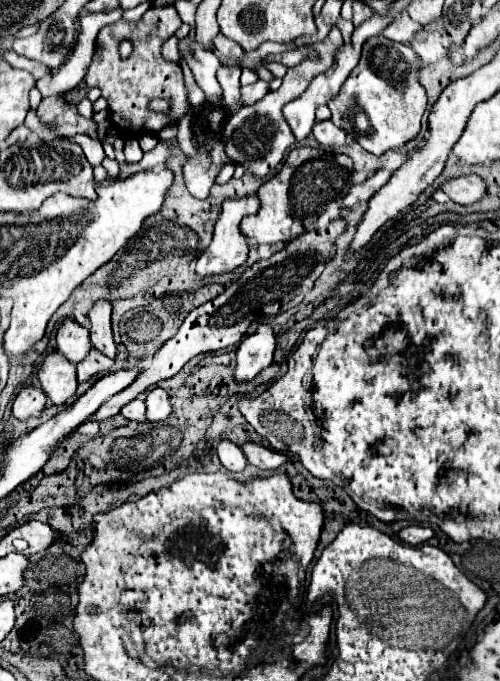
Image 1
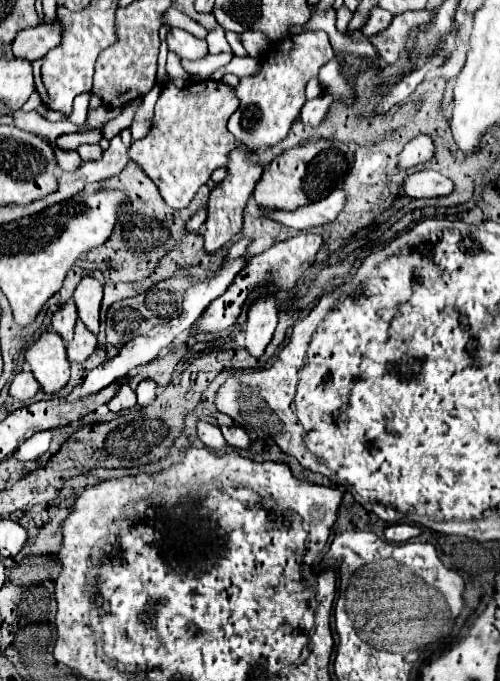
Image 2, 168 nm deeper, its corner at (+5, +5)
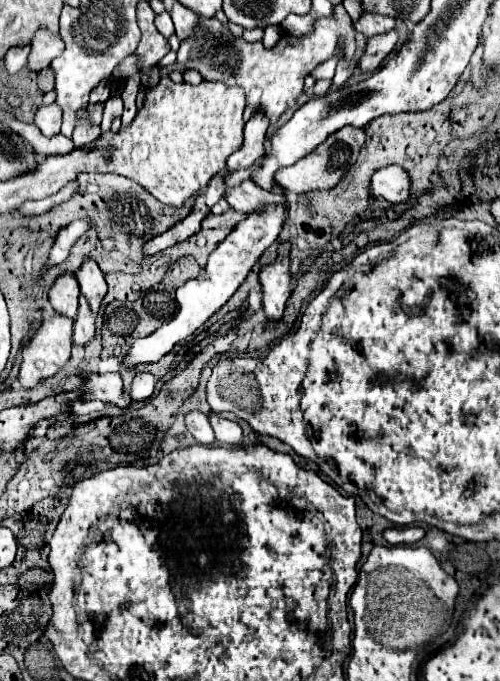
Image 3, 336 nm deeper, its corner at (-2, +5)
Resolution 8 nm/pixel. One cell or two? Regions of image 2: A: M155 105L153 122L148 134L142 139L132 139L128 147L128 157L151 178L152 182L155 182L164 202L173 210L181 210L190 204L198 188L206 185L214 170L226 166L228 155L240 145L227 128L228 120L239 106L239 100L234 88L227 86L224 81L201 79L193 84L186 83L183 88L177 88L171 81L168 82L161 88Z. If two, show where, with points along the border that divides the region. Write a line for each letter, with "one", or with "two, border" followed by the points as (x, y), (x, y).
A: one

